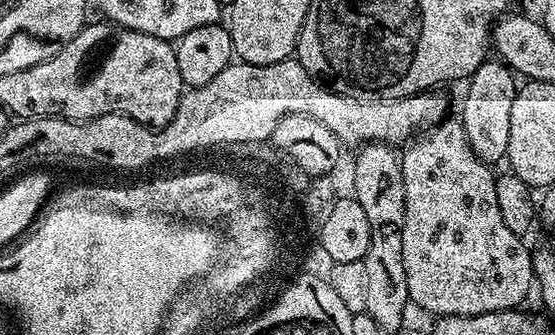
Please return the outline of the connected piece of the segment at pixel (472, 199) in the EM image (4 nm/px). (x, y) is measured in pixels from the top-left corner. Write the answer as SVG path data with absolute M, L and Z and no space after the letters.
M446 118L442 120L440 124L428 129L424 134L418 135L405 150L406 152L403 152L400 157L406 190L406 222L403 224L403 265L407 274L407 290L409 291L410 301L414 305L417 303L423 311L433 312L432 314L437 316L474 316L475 314L507 312L524 305L521 303L528 298L529 291L534 291L535 288L531 248L525 245L526 241L522 237L511 234L511 230L504 224L499 211L499 201L495 199L497 176L494 169L482 162L475 154L475 150L471 150L471 146L467 142L465 127L461 124L460 119Z

